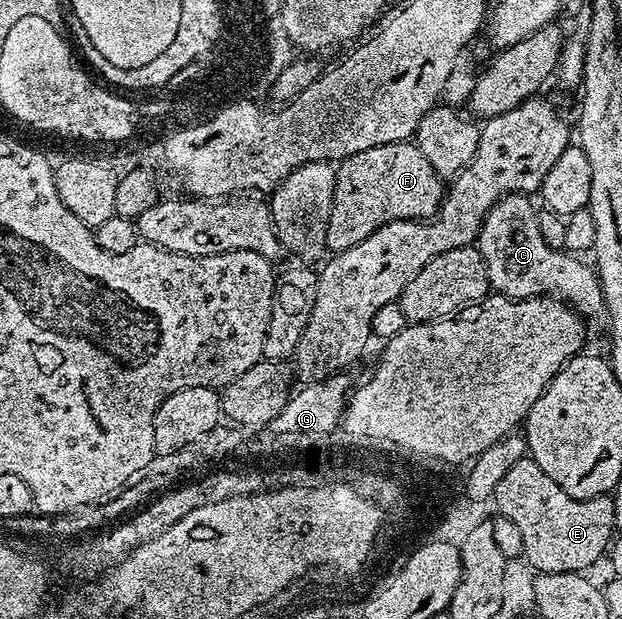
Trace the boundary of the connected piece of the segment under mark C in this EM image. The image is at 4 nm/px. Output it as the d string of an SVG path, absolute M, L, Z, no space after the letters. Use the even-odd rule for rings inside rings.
M506 194L490 209L485 223L476 239L478 251L484 256L488 268L490 285L497 293L507 298L561 298L563 302L574 307L583 319L598 318L606 309L606 298L602 295L602 282L597 269L589 261L583 260L577 253L554 250L540 233L539 207L534 207L535 199L528 194Z

